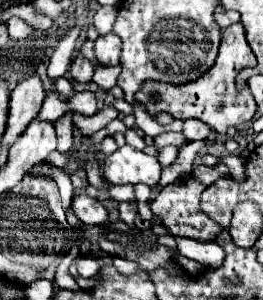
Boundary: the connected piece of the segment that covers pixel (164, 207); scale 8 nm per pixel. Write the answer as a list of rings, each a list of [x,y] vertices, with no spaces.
[[[182,178],[180,182],[168,184],[160,190],[160,194],[156,196],[156,200],[150,204],[152,212],[158,214],[162,218],[162,224],[176,236],[188,236],[200,242],[210,242],[216,238],[216,234],[220,232],[220,226],[210,220],[206,214],[200,212],[200,194],[206,186],[196,182],[194,178]]]

